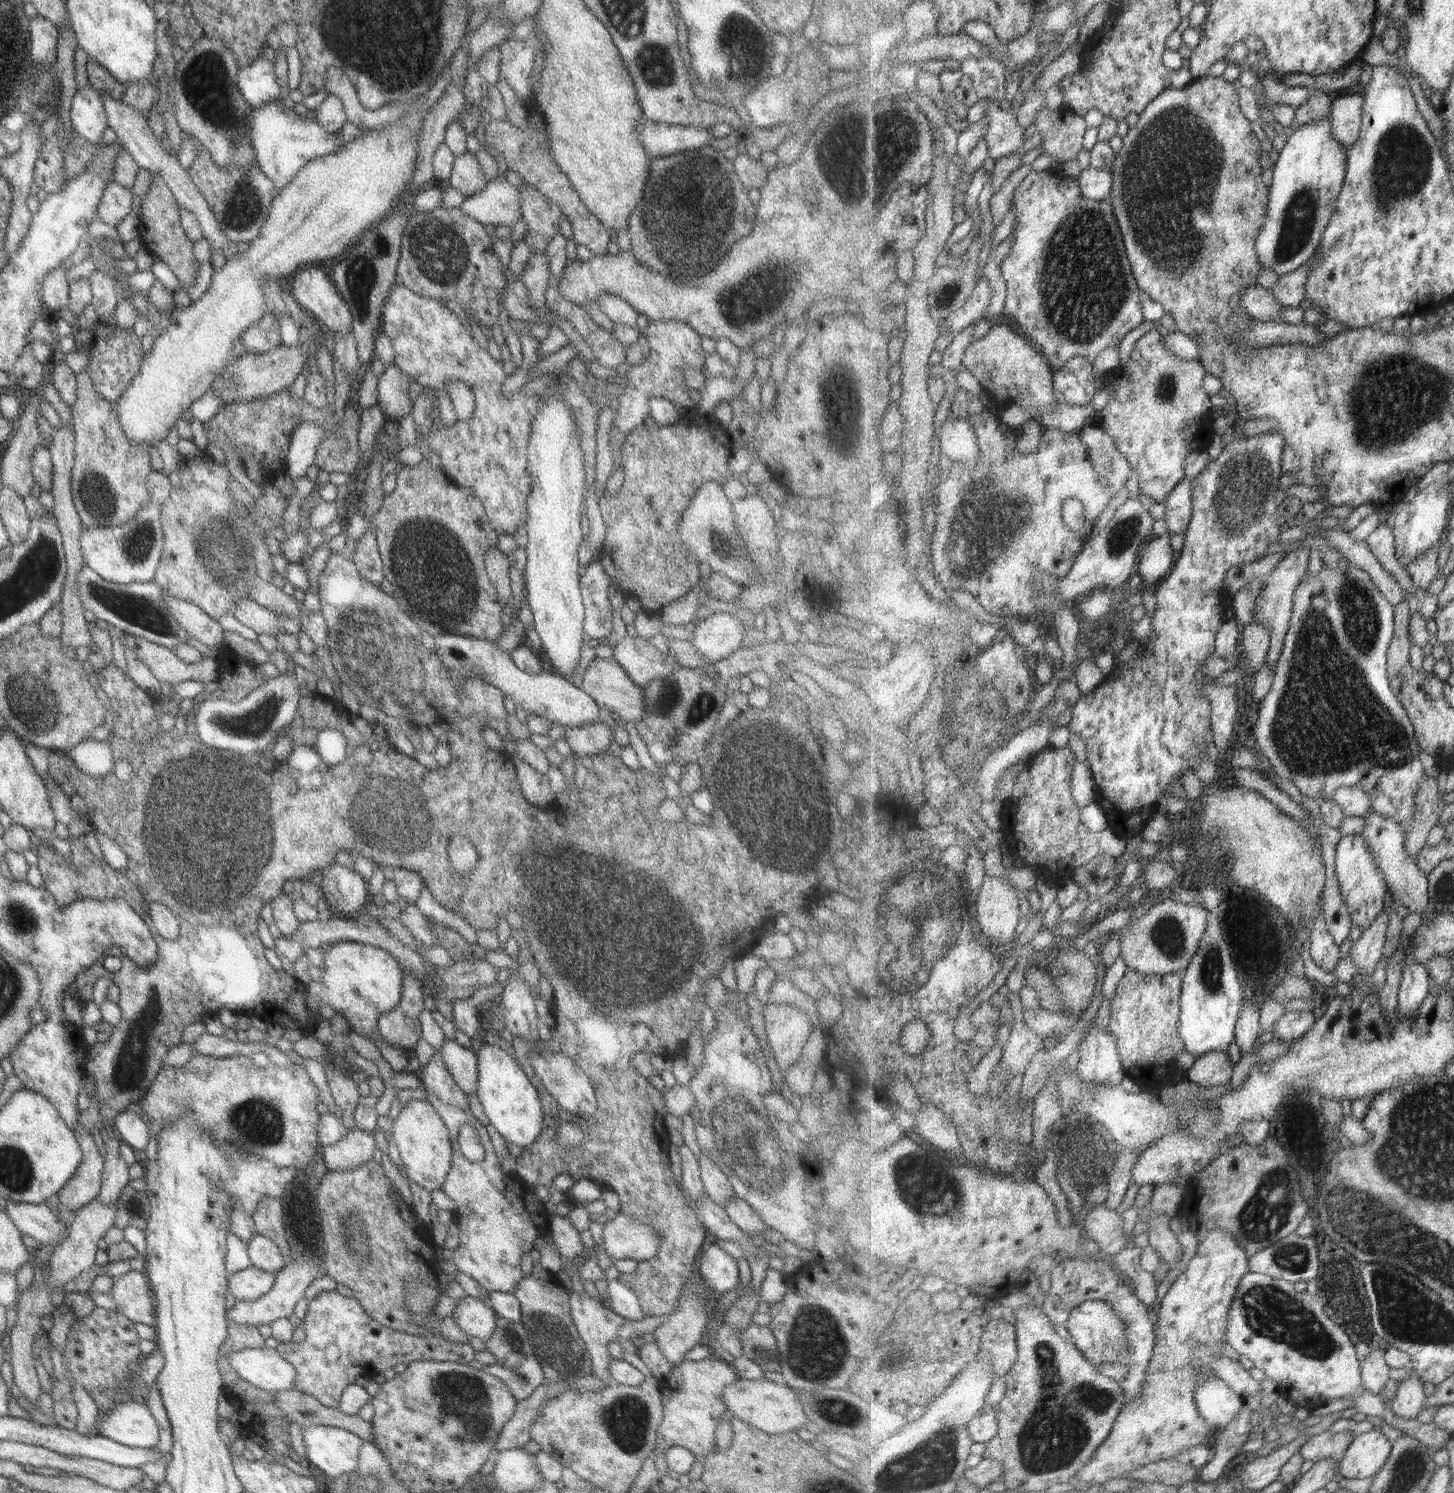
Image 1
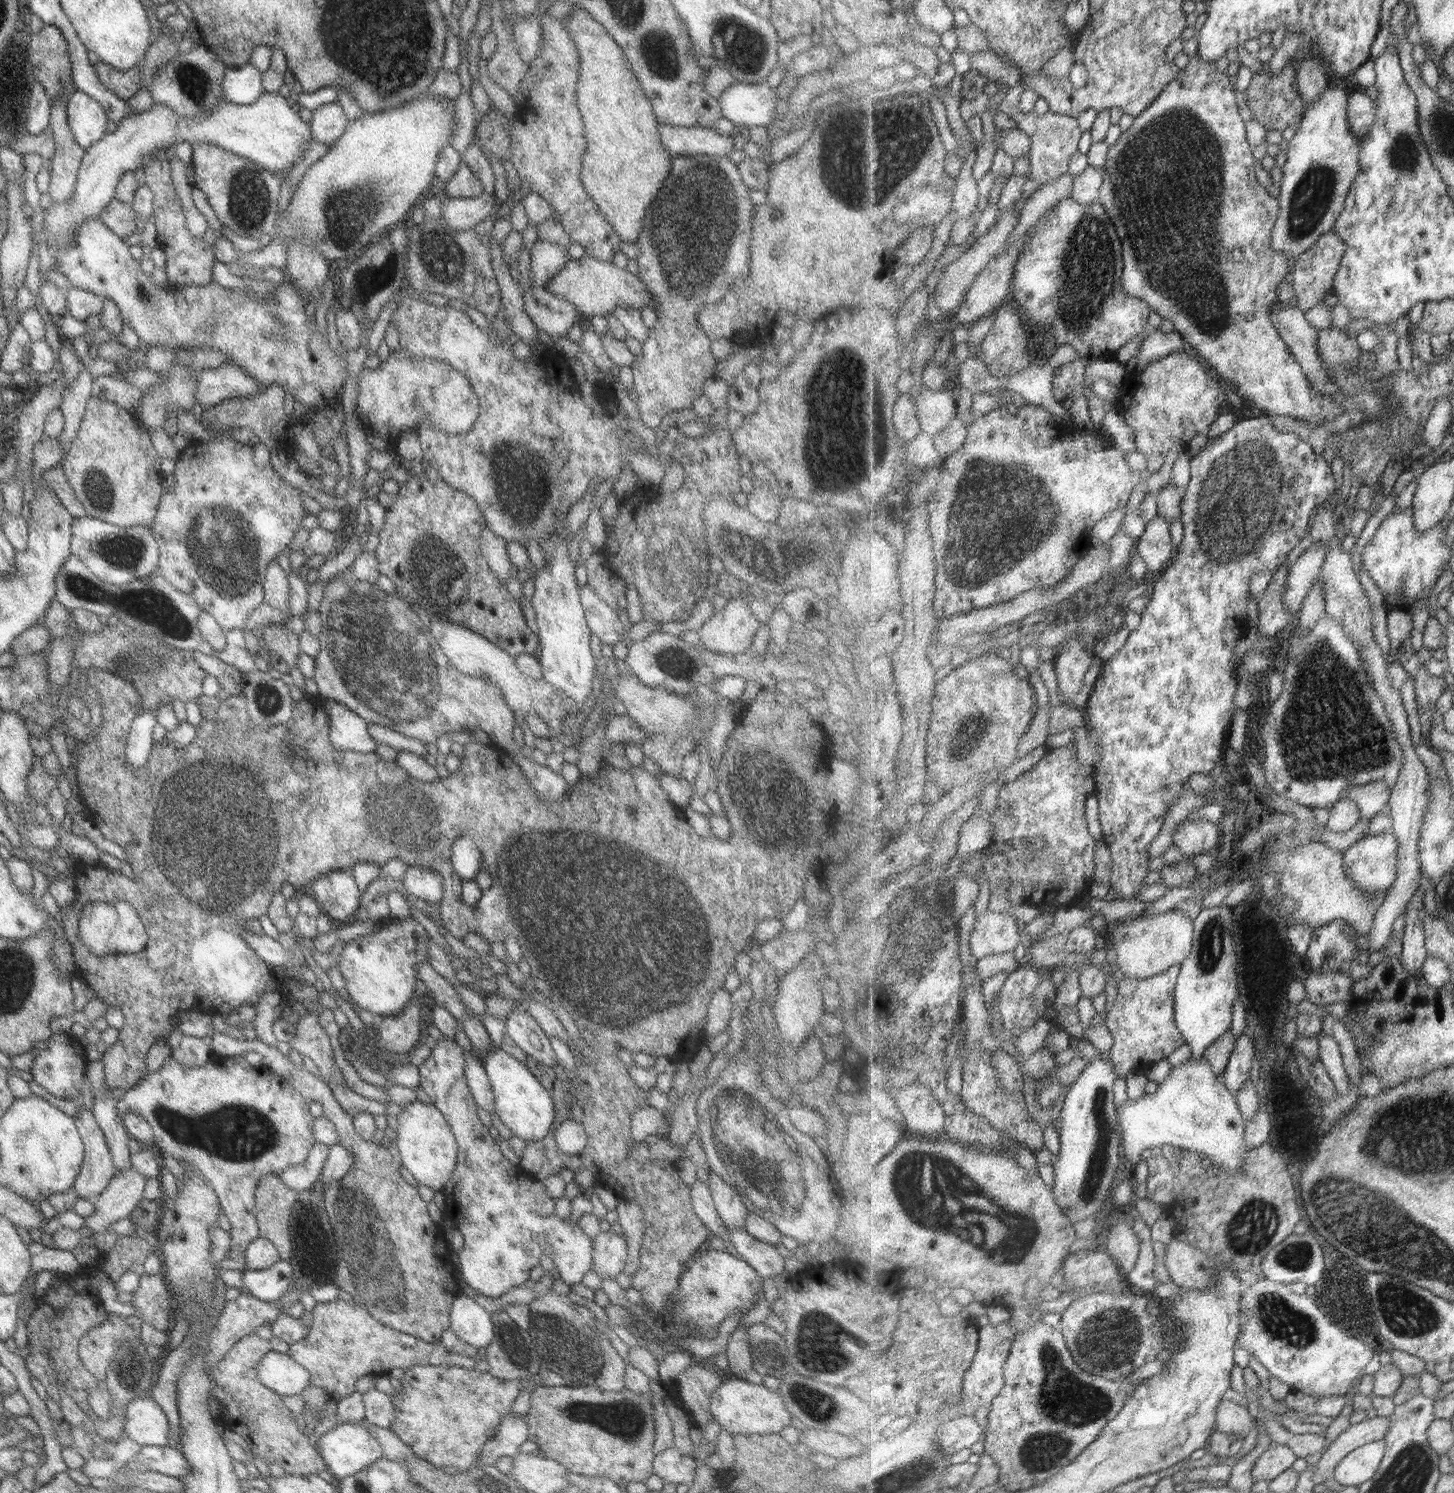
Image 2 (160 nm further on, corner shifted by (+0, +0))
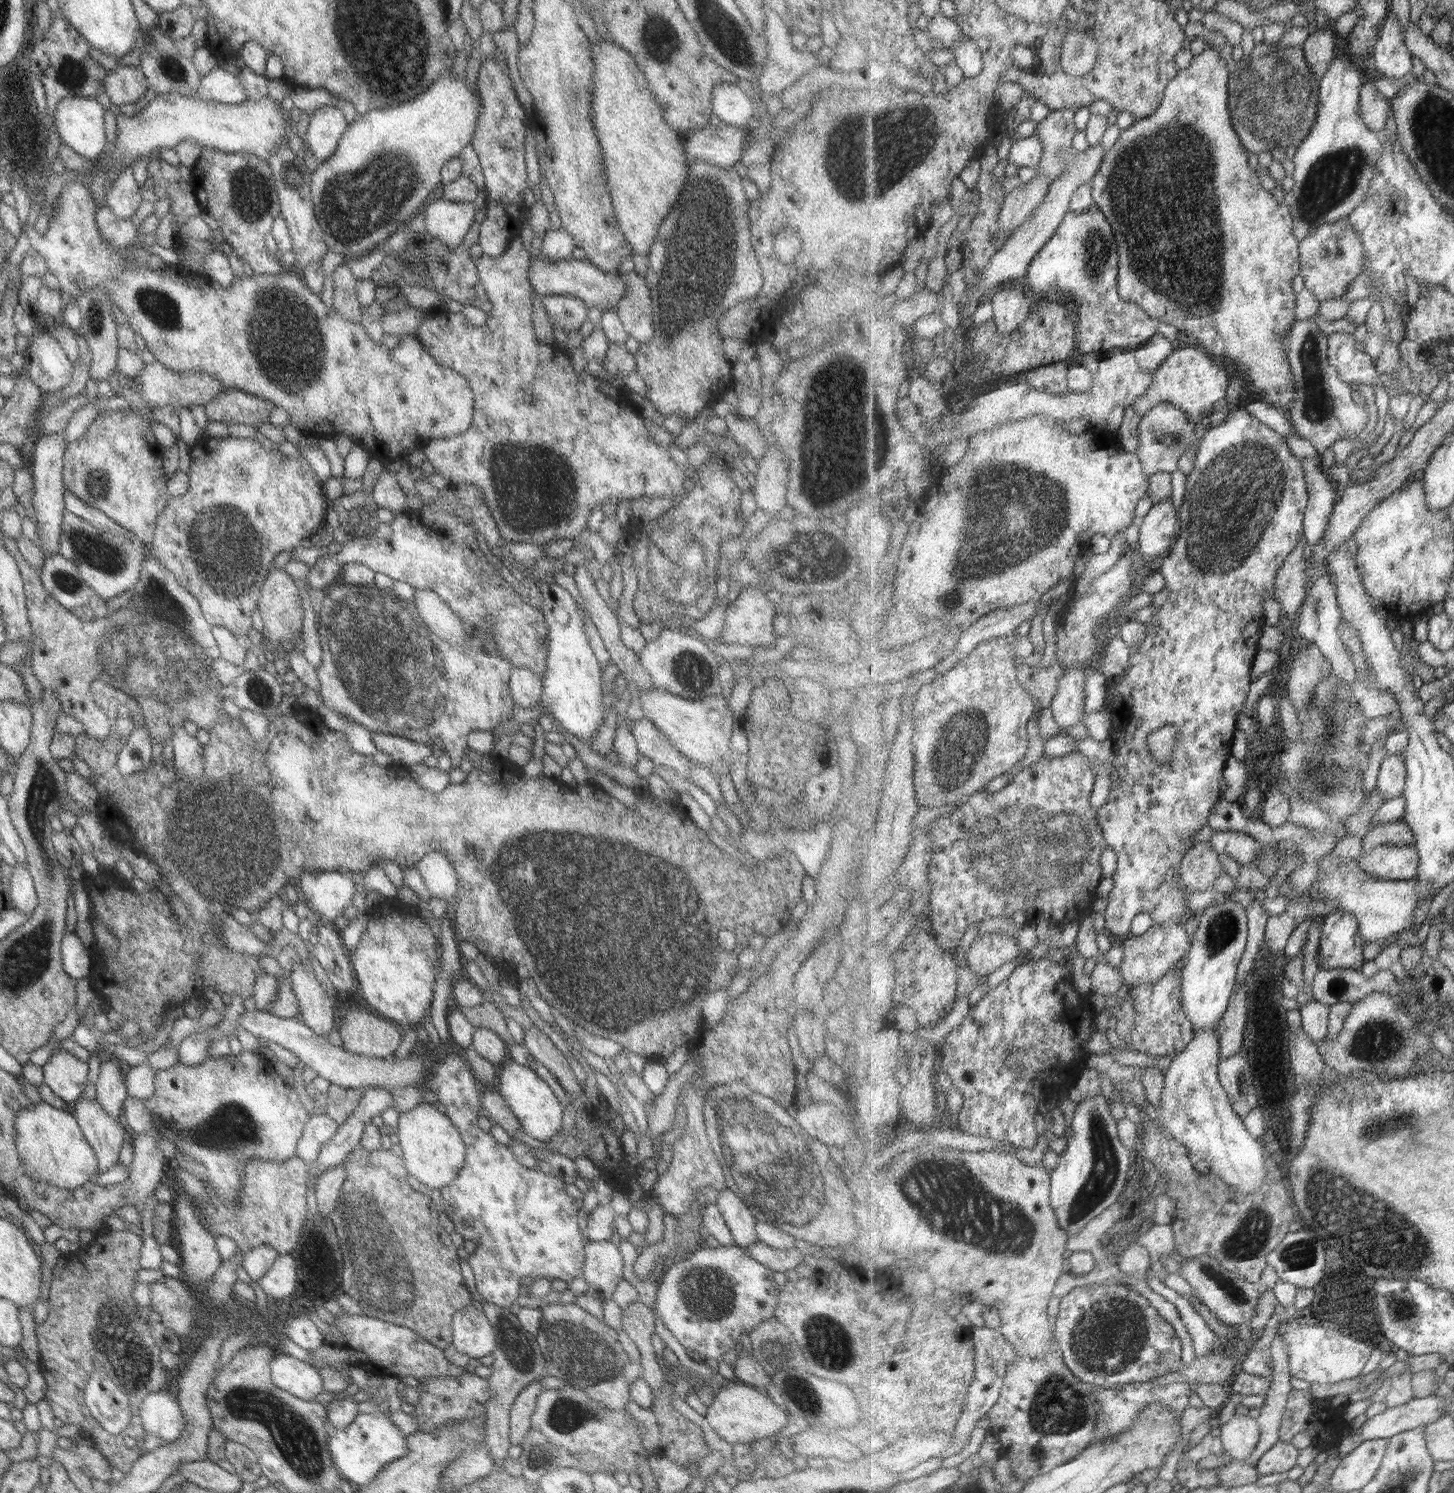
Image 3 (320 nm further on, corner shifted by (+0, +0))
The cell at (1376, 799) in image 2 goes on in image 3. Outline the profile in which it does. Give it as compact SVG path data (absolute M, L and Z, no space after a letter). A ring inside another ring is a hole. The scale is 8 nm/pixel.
M1399 755L1385 756L1377 777L1376 787L1380 795L1385 800L1403 795L1406 789L1407 775L1405 761Z

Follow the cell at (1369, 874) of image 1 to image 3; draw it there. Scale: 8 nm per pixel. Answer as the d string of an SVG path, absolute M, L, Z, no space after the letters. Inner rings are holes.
M1380 844L1370 853L1361 851L1360 867L1379 880L1414 880L1421 857L1414 845Z

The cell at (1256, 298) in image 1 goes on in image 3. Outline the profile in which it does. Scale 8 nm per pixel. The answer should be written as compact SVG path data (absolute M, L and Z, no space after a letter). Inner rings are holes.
M1314 320L1295 321L1288 341L1288 362L1294 373L1295 404L1290 420L1297 436L1309 441L1318 454L1333 446L1337 440L1357 439L1369 424L1367 406L1356 395L1356 390L1345 382L1328 357L1328 335L1321 332Z

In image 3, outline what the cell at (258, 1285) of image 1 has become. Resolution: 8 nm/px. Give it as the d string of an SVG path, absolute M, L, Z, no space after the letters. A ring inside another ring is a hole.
M278 1254L257 1283L267 1298L276 1301L289 1296L295 1288L296 1266L291 1254Z

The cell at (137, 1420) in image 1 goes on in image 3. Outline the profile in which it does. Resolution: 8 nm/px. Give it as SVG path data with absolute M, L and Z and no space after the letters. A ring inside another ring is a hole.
M160 1390L148 1393L138 1406L139 1424L146 1435L171 1443L183 1433L183 1416L173 1396Z

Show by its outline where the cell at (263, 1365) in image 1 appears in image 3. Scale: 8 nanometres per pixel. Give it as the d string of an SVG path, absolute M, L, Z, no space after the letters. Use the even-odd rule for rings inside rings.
M273 1355L269 1362L271 1385L305 1401L314 1401L322 1393L319 1371L290 1355Z

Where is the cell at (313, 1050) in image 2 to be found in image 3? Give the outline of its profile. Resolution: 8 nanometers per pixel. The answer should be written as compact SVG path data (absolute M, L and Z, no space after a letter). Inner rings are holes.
M300 963L292 964L290 987L298 1002L298 1019L305 1024L315 1036L327 1038L327 1034L335 1028L333 1008L336 1000L329 999L327 992L315 979L311 970L305 970Z

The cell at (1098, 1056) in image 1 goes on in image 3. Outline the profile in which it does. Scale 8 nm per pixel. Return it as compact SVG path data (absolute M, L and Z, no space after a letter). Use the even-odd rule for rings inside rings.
M1100 1091L1098 1095L1087 1096L1077 1103L1067 1148L1057 1163L1051 1172L1050 1205L1055 1209L1059 1226L1072 1237L1124 1196L1129 1177L1129 1151L1121 1144L1117 1121L1111 1116L1109 1102Z

